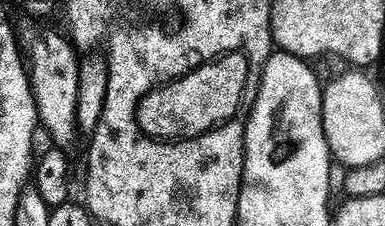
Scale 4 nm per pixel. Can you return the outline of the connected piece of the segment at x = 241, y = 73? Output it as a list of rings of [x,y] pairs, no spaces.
[[[240,52],[226,53],[183,78],[149,93],[139,105],[137,120],[146,137],[178,140],[200,136],[238,115],[237,110],[242,109],[250,77],[248,58]]]

